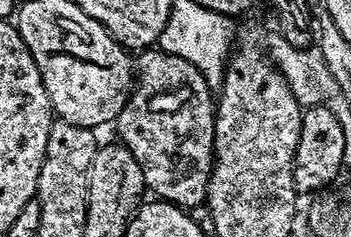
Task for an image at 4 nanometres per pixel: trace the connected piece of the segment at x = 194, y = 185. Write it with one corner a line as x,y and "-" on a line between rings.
149,47
139,54
138,57
138,84
133,88
132,94
128,97
126,107
122,107
122,111
116,117
114,122
114,130
118,136
119,144
125,145
130,151
130,155
134,155
134,159
138,159
138,167
142,167
142,175
144,176
144,184
149,194
155,195
159,200
168,201
171,205
183,206
185,210
195,210
195,205
203,206
208,196
208,184
212,178
212,163
214,160
214,123
216,122
216,101
214,100
213,86
206,83
206,79
198,71
198,67
194,67
194,63
186,63
186,59
182,59
173,53
165,53
159,47

